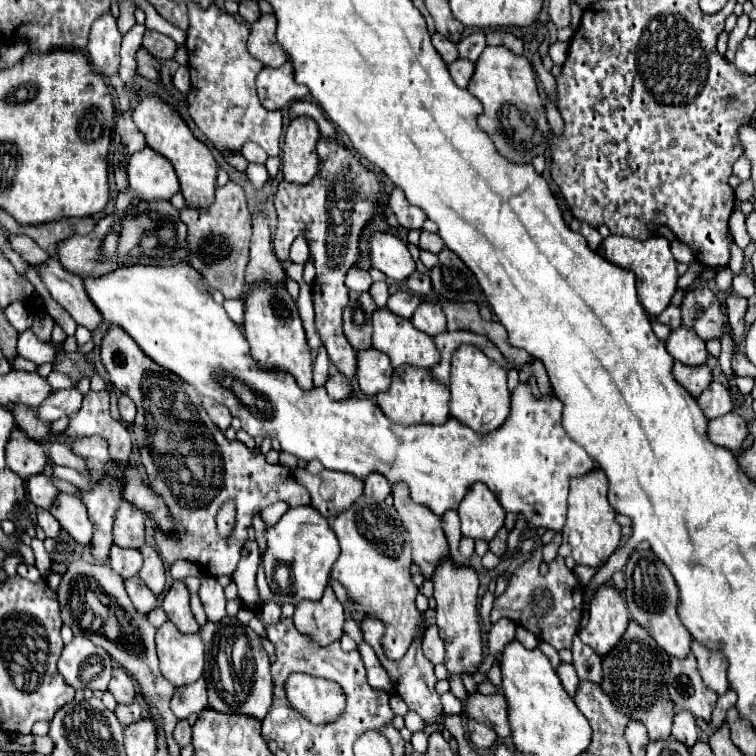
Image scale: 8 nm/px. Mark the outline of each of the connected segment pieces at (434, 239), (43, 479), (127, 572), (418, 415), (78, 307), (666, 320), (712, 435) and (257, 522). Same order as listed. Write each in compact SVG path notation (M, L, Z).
M422 230L418 246L420 246L422 250L428 250L428 252L438 254L438 250L442 250L442 248L444 248L444 242L442 242L442 238L440 238L438 234L430 234L430 232Z
M38 474L28 480L28 500L38 508L50 510L52 502L56 500L56 492L60 490L52 482L52 478L46 474Z
M120 546L110 548L110 568L122 578L136 576L140 572L140 566L142 554L136 548L120 548Z
M400 366L394 370L392 386L386 392L376 396L378 406L382 412L396 424L440 424L450 418L448 414L448 388L442 382L432 378L430 370L416 368L416 366Z
M56 256L50 258L46 266L38 266L36 270L46 288L50 290L52 298L62 308L68 310L68 314L76 320L76 324L88 328L90 332L94 332L102 324L100 312L96 310L96 306L92 306L90 298L84 294L82 278L64 270Z
M668 306L668 310L664 310L660 316L658 316L658 322L670 326L670 328L678 328L682 324L680 320L680 308L678 306Z
M728 412L708 422L708 438L718 446L738 452L746 438L746 424L746 418L738 416L736 412Z
M260 514L254 515L252 526L255 530L255 540L258 543L260 554L261 556L263 556L267 548L266 540L264 536L264 529L266 525L262 520L262 518L260 517L261 517Z

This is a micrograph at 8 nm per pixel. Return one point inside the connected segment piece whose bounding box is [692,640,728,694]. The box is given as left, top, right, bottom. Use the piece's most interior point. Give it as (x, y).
(712, 668)

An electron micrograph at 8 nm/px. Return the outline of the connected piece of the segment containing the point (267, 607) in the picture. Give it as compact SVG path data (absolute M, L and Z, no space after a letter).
M266 602L260 614L262 614L264 626L270 624L270 622L276 622L276 620L280 620L280 604L278 602Z

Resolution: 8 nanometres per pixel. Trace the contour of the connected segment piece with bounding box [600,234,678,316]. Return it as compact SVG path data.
M610 234L608 238L602 240L600 244L602 256L610 260L616 266L628 268L636 274L636 288L638 288L638 298L646 312L650 316L658 316L672 300L676 292L676 282L678 282L678 272L676 272L676 260L670 252L670 242L662 236L652 236L648 240L634 240L626 236L614 236Z

